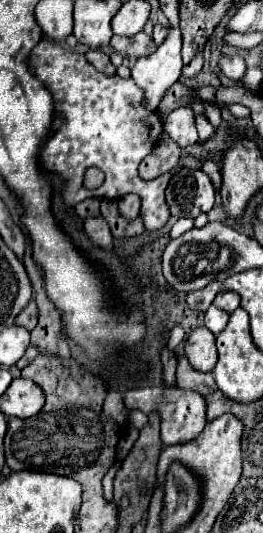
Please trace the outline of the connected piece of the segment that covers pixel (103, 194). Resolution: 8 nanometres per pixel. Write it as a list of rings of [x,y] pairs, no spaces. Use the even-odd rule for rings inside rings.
[[[43,38],[39,46],[35,46],[31,56],[35,76],[41,78],[51,90],[57,114],[61,116],[63,112],[65,116],[65,122],[49,138],[41,152],[41,166],[47,172],[67,180],[67,186],[63,190],[65,202],[69,206],[75,206],[89,196],[117,200],[127,192],[135,192],[141,196],[141,216],[145,220],[145,228],[159,230],[170,217],[165,199],[169,180],[179,167],[201,168],[201,158],[189,154],[169,174],[163,174],[151,182],[143,182],[137,174],[137,166],[153,150],[153,144],[159,140],[163,130],[159,114],[143,108],[143,90],[139,90],[133,80],[123,80],[119,76],[109,78],[97,72],[81,52],[75,52],[47,38]],[[89,166],[105,172],[105,182],[97,190],[87,190],[83,186],[83,176]]]

